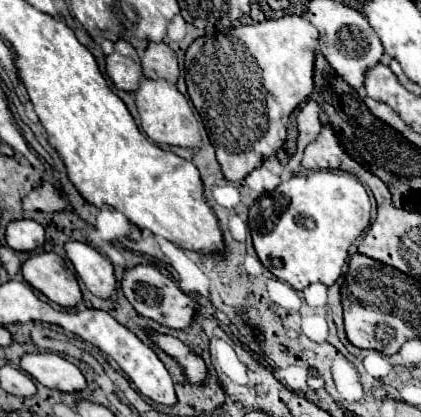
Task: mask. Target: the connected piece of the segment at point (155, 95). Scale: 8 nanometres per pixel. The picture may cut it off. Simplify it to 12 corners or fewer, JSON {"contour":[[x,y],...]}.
{"contour":[[141,78],[135,104],[153,142],[201,146],[191,104],[167,80]]}

